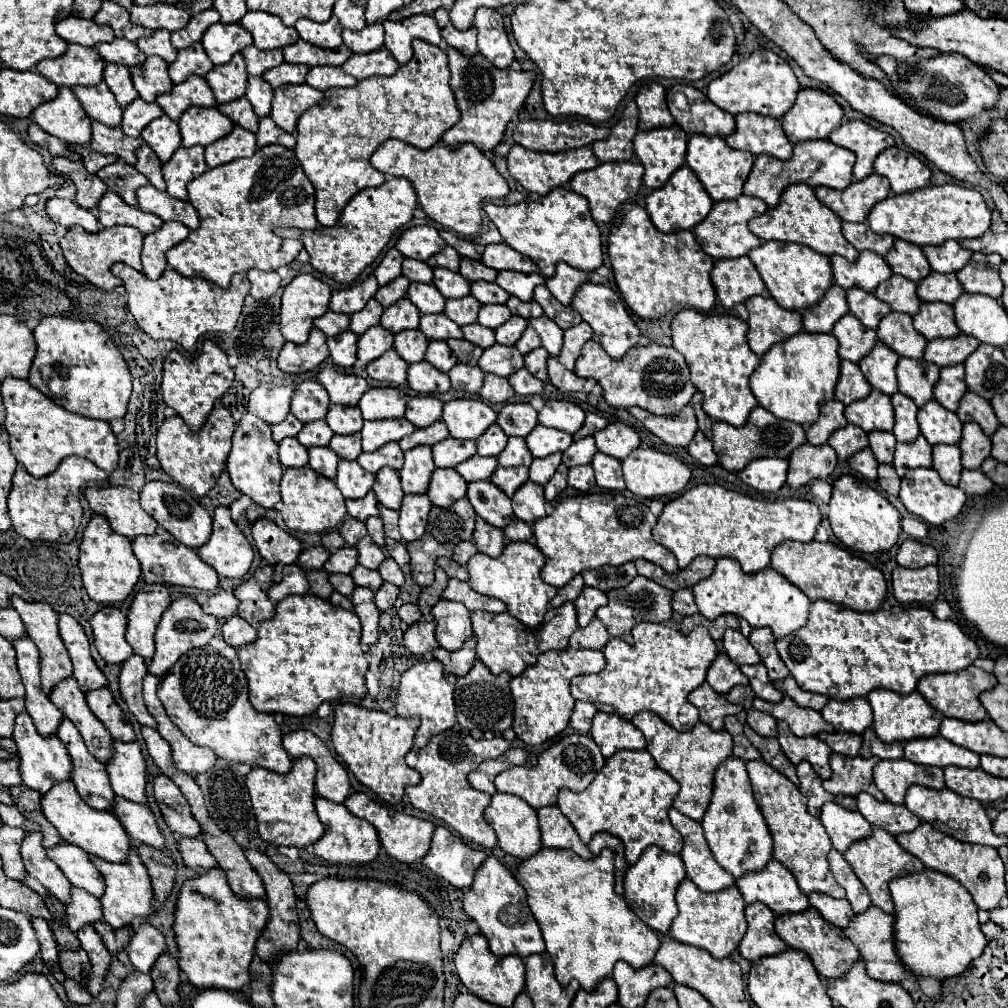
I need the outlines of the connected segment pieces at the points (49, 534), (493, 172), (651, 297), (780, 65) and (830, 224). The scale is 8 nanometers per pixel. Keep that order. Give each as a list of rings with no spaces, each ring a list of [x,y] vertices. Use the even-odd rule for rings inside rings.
[[[78,456],[64,458],[58,464],[58,468],[44,478],[34,478],[22,466],[18,466],[12,478],[12,492],[8,496],[12,528],[28,540],[72,542],[82,520],[82,506],[78,500],[80,486],[88,480],[106,480],[106,478],[108,474],[100,470],[94,462]]]
[[[388,140],[384,142],[374,154],[372,154],[372,166],[388,176],[404,176],[412,182],[412,186],[416,188],[416,194],[418,194],[418,202],[422,206],[422,210],[438,224],[458,232],[458,234],[464,234],[464,236],[470,236],[470,234],[478,234],[482,232],[482,216],[478,214],[478,204],[482,204],[486,198],[502,198],[510,192],[508,188],[508,182],[504,176],[500,176],[500,172],[496,170],[496,166],[470,142],[466,144],[460,144],[460,146],[444,146],[444,144],[436,144],[432,146],[430,150],[418,150],[406,142],[400,142],[400,140]]]
[[[626,204],[624,212],[622,224],[614,226],[608,236],[608,256],[628,308],[645,319],[664,317],[678,304],[708,312],[716,302],[716,292],[710,280],[714,258],[702,252],[696,236],[690,230],[674,234],[658,232],[642,206]]]
[[[756,50],[748,58],[744,58],[738,66],[734,66],[730,72],[722,74],[720,78],[714,78],[706,94],[710,102],[714,102],[724,112],[730,112],[732,116],[742,112],[756,112],[772,118],[782,118],[792,108],[798,90],[800,84],[786,60],[782,60],[776,52]]]
[[[794,184],[784,190],[780,204],[768,212],[764,212],[758,218],[752,218],[748,222],[748,228],[760,238],[760,240],[778,240],[778,242],[796,242],[814,248],[816,252],[824,256],[844,256],[850,262],[858,260],[858,250],[844,238],[842,234],[842,220],[826,208],[814,194],[814,190],[806,184]]]

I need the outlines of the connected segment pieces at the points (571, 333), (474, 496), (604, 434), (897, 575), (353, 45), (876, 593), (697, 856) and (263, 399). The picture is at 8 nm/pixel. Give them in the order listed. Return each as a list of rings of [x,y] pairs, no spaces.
[[[580,322],[568,330],[564,330],[564,346],[562,346],[562,352],[558,354],[558,360],[568,368],[568,370],[574,370],[574,364],[576,364],[576,358],[580,356],[580,350],[582,346],[594,336],[590,324],[586,322]]]
[[[490,480],[468,484],[468,500],[476,514],[492,526],[506,528],[516,518],[510,498]]]
[[[624,422],[608,424],[604,430],[598,430],[594,434],[594,438],[596,438],[596,446],[598,446],[600,452],[614,456],[618,460],[626,458],[640,444],[638,432]]]
[[[896,566],[892,572],[894,596],[902,604],[932,604],[940,594],[936,566],[924,568],[902,568]]]
[[[382,22],[366,26],[360,32],[352,32],[352,30],[344,30],[342,32],[342,40],[344,44],[358,54],[368,54],[374,50],[380,50],[384,46],[384,28]]]
[[[782,542],[772,552],[772,564],[776,572],[786,576],[792,584],[796,584],[812,602],[828,600],[834,604],[842,604],[846,608],[858,612],[874,612],[880,610],[880,604],[886,598],[886,580],[884,574],[870,566],[866,560],[850,554],[846,548],[840,548],[832,542]]]
[[[670,808],[668,816],[670,816],[672,826],[684,838],[684,848],[680,852],[680,858],[684,860],[686,876],[702,892],[720,892],[726,886],[734,884],[734,878],[724,868],[720,868],[718,862],[714,860],[700,822],[684,816],[676,808]]]
[[[262,384],[250,394],[248,412],[262,418],[268,424],[282,422],[290,412],[292,392],[294,392],[294,386]]]

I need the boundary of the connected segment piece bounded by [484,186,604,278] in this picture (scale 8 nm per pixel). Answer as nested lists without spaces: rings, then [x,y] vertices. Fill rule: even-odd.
[[[560,186],[542,198],[526,200],[514,206],[484,204],[484,212],[500,230],[502,240],[514,250],[532,258],[538,264],[540,274],[546,278],[554,276],[558,262],[568,262],[570,266],[580,268],[584,272],[594,272],[602,266],[604,254],[600,228],[590,216],[588,200],[568,188]]]

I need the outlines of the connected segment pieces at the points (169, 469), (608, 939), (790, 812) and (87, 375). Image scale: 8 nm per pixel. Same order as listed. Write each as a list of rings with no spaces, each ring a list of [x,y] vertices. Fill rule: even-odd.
[[[224,406],[214,408],[210,412],[204,428],[198,432],[192,432],[180,416],[166,418],[156,434],[160,466],[174,482],[184,486],[188,492],[204,496],[216,484],[216,480],[224,468],[224,462],[226,462],[228,452],[232,448],[234,426],[236,426],[236,422],[234,422],[230,410]]]
[[[542,848],[534,856],[522,860],[516,878],[528,894],[528,906],[536,922],[540,924],[546,950],[554,962],[556,980],[562,986],[566,986],[570,980],[578,980],[586,992],[592,992],[604,978],[612,976],[612,968],[618,960],[628,962],[632,968],[644,968],[652,964],[652,958],[660,948],[662,934],[646,926],[628,908],[624,896],[618,896],[614,892],[614,854],[610,848],[604,848],[600,856],[592,860],[584,860],[570,850]]]
[[[750,760],[750,762],[746,762],[746,768],[750,774],[756,802],[766,818],[772,838],[774,838],[774,860],[784,864],[796,876],[798,886],[804,894],[824,892],[834,898],[844,898],[846,892],[834,880],[830,866],[828,866],[828,852],[832,850],[830,836],[828,836],[826,828],[822,826],[822,822],[806,810],[808,796],[802,794],[778,770],[770,768],[770,764],[766,764],[764,760]]]
[[[46,316],[34,330],[38,352],[28,382],[68,412],[86,418],[124,418],[132,392],[128,366],[102,324]]]

